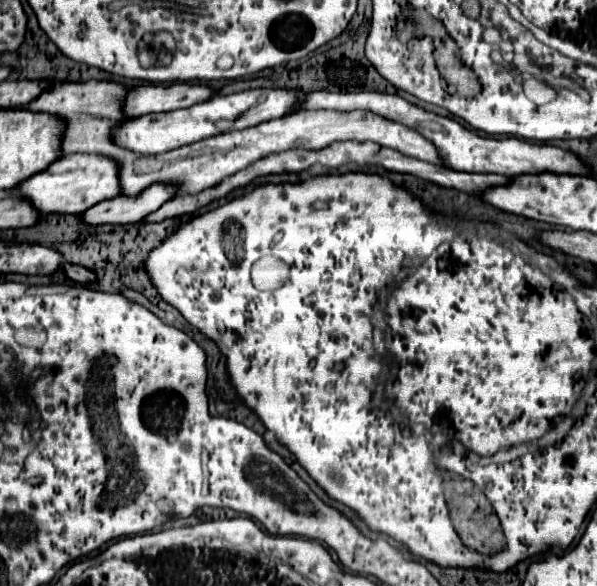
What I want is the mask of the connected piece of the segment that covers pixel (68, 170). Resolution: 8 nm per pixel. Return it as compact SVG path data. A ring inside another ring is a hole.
M72 153L62 157L62 161L56 161L48 173L40 173L40 177L24 181L24 185L20 185L16 191L36 203L42 213L84 213L92 205L120 195L118 175L120 165L116 165L116 161L110 157L98 153Z

